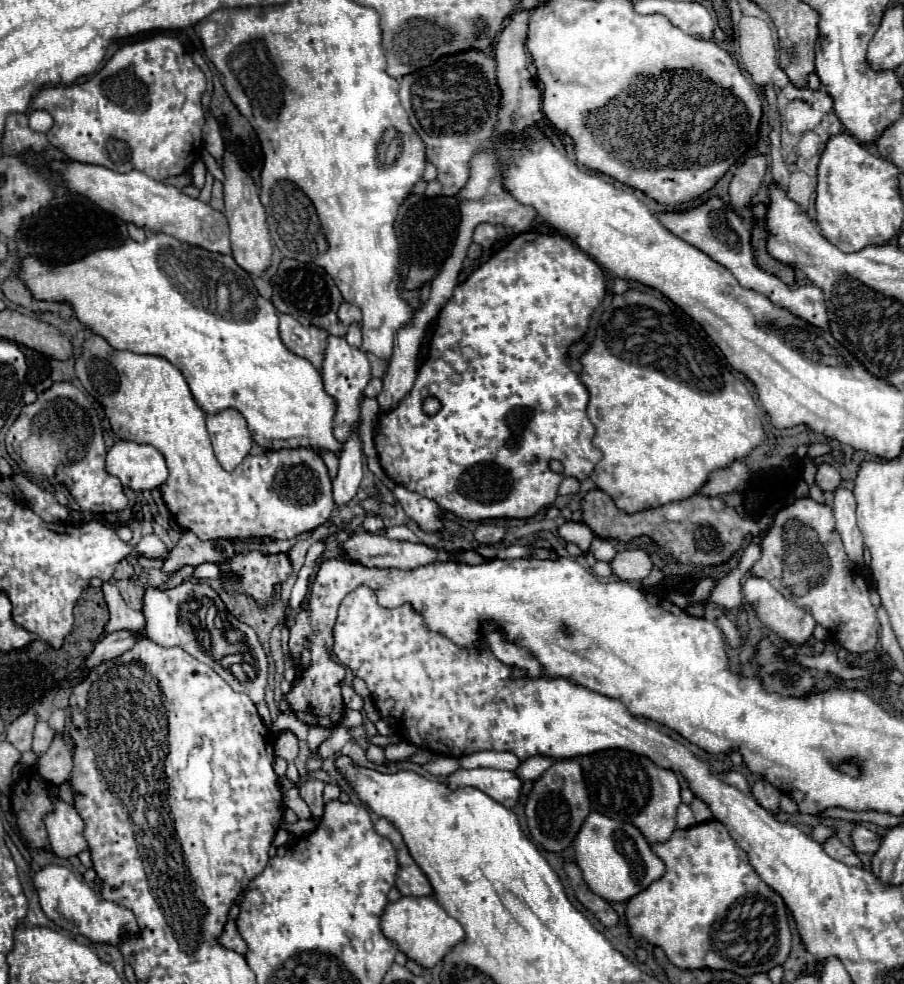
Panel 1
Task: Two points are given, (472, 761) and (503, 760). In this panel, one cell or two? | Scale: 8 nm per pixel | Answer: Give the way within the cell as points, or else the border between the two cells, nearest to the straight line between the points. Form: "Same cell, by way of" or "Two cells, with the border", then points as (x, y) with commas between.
Same cell, by way of (473, 760)

